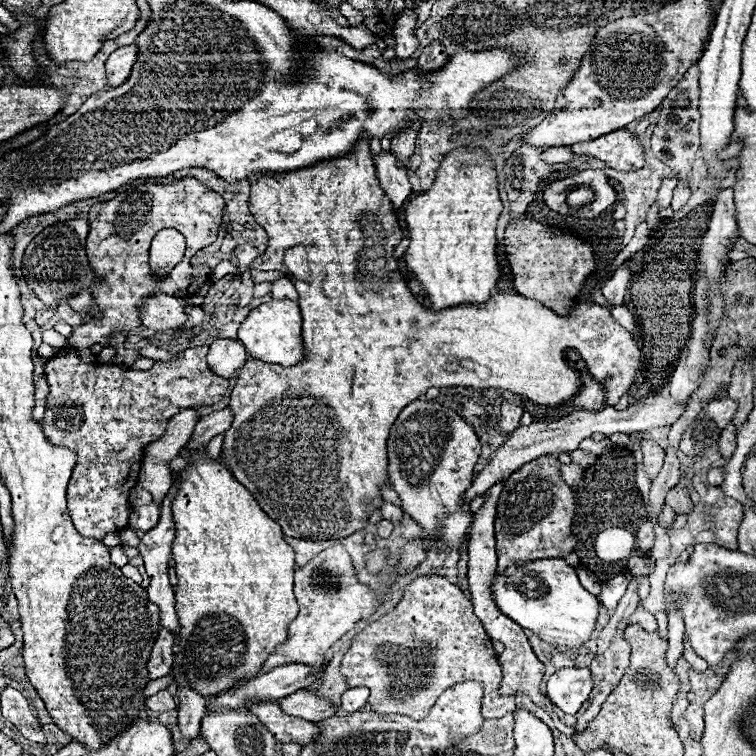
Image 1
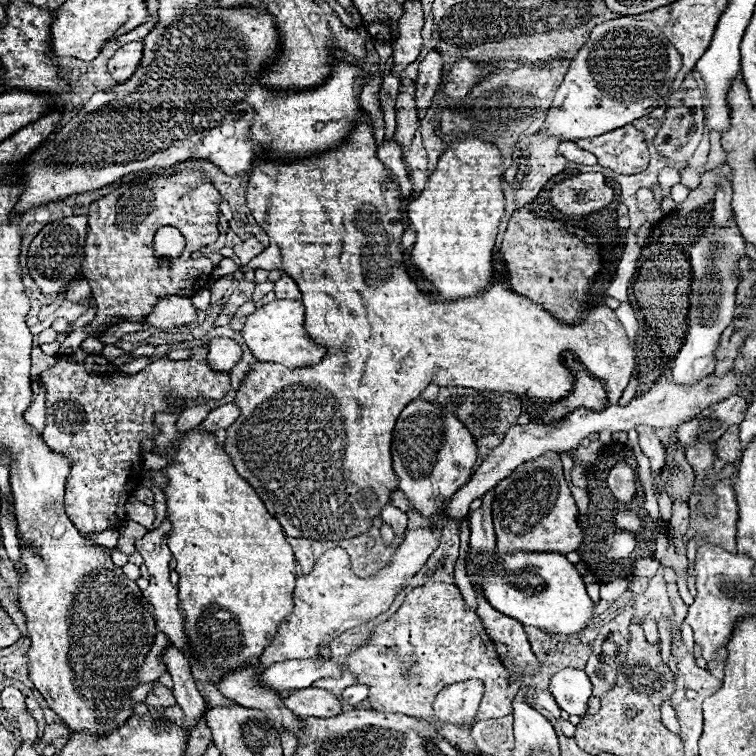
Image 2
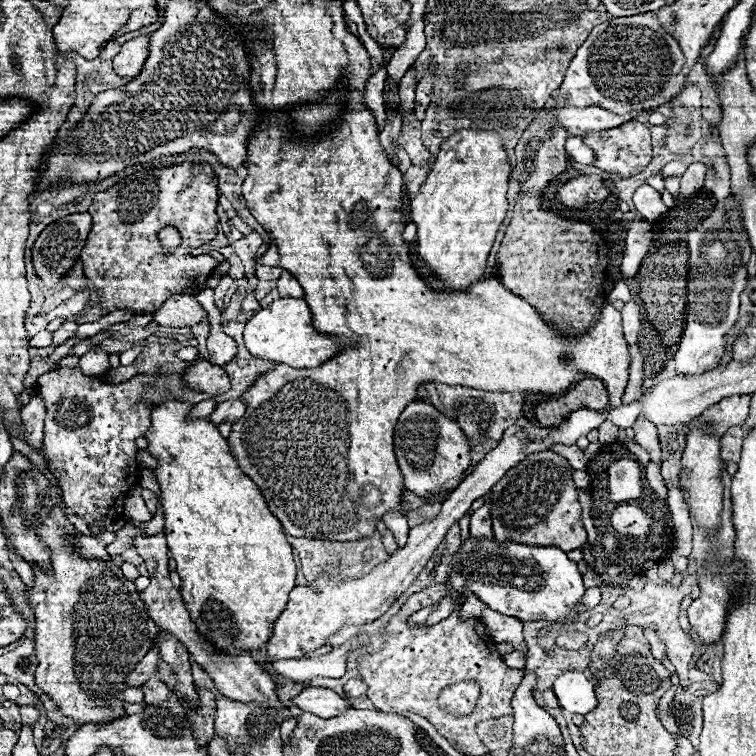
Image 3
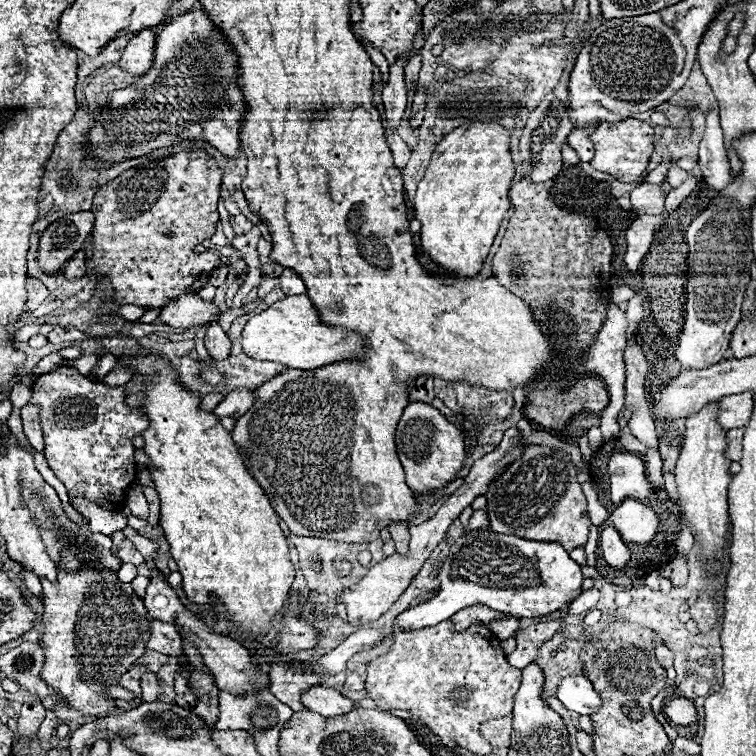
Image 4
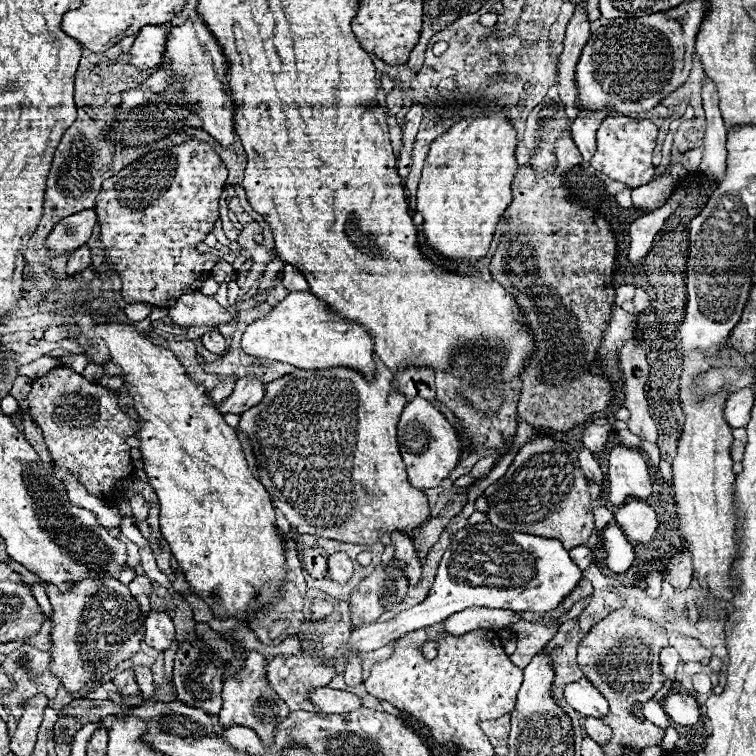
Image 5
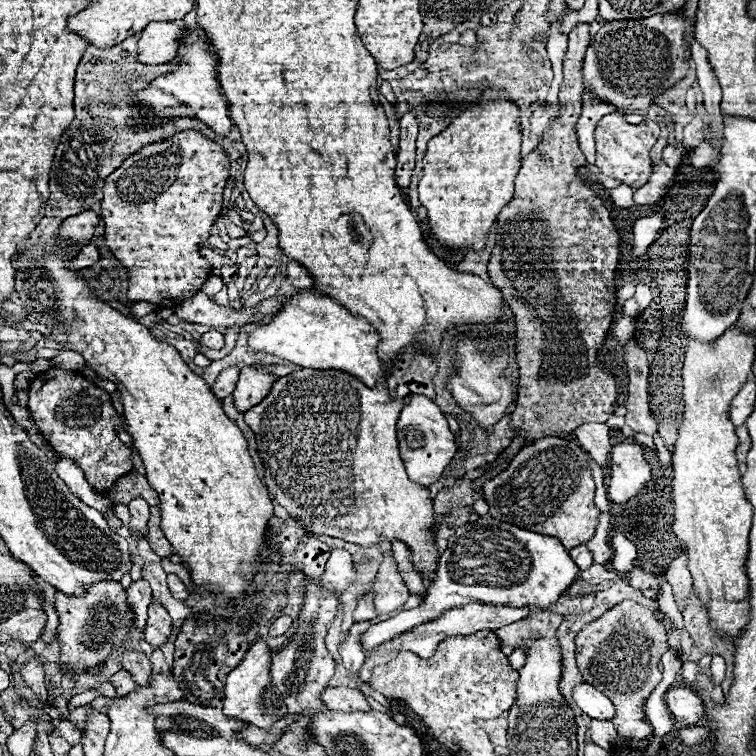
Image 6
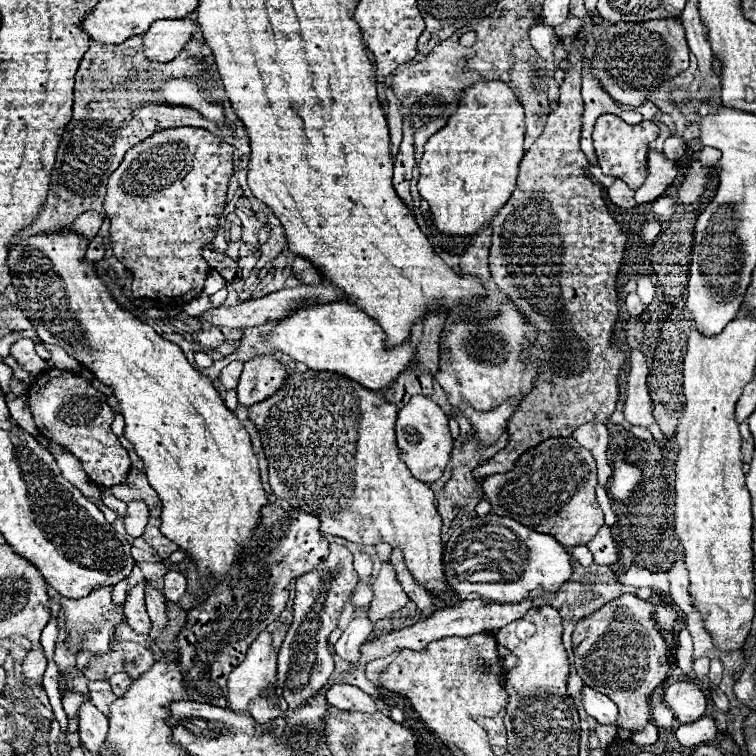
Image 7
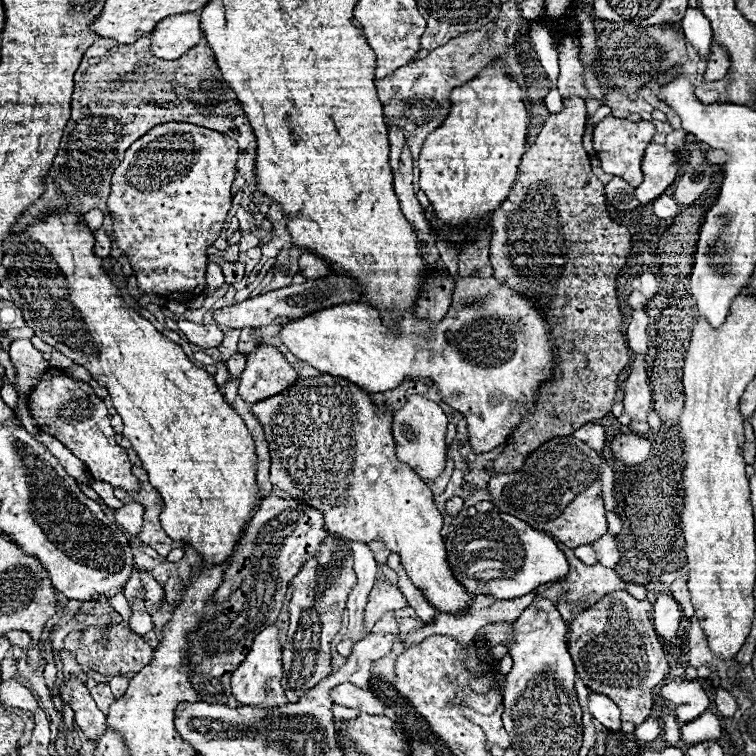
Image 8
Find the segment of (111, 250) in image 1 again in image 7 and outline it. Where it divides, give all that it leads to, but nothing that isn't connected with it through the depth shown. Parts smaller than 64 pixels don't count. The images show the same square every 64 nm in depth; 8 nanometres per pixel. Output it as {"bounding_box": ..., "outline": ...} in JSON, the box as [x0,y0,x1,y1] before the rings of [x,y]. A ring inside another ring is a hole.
{"bounding_box":[104,126,232,306],"outline":[[[190,126],[158,132],[136,144],[134,150],[126,152],[122,164],[108,178],[104,210],[110,220],[112,252],[134,276],[134,298],[153,299],[177,306],[194,300],[202,292],[204,280],[210,272],[210,266],[202,258],[202,248],[216,236],[232,168],[232,146],[208,130]]]}

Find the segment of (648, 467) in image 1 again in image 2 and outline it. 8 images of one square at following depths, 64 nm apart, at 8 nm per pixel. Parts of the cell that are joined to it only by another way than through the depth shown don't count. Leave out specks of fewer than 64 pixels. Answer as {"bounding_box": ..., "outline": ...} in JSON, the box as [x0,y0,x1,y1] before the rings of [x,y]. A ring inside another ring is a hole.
{"bounding_box":[638,428,664,472],"outline":[[[638,428],[638,440],[640,440],[642,452],[650,460],[652,472],[660,472],[664,466],[664,448],[662,448],[658,436],[654,434],[654,430],[652,428]]]}

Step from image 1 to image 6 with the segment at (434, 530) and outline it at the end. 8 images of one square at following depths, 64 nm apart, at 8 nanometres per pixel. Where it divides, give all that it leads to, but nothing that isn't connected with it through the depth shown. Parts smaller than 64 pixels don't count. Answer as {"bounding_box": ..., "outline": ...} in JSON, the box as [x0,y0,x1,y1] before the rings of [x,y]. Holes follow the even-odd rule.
{"bounding_box":[398,396,456,488],"outline":[[[414,396],[410,404],[402,408],[398,418],[398,442],[400,456],[408,470],[408,478],[426,488],[442,478],[446,466],[456,454],[456,438],[444,418],[444,412],[426,396]]]}

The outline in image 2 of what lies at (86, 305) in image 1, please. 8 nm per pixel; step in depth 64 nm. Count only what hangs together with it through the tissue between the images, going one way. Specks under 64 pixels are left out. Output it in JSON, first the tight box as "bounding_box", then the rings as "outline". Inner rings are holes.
{"bounding_box":[66,280,90,304],"outline":[[[76,280],[70,290],[66,292],[66,300],[74,302],[74,304],[80,304],[82,300],[88,300],[90,298],[90,286],[86,280]]]}

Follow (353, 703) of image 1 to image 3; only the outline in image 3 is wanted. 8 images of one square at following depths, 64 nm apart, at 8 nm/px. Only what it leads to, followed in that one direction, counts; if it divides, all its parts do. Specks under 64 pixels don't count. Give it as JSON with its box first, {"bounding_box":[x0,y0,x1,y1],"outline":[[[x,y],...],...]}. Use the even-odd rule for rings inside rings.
{"bounding_box":[344,680,366,698],"outline":[[[350,680],[344,686],[344,694],[350,698],[360,698],[362,694],[366,694],[366,684],[362,680]]]}

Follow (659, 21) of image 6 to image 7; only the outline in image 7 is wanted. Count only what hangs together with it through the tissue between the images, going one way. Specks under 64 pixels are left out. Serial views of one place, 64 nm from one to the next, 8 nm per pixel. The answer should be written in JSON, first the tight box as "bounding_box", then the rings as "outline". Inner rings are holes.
{"bounding_box":[590,18,688,106],"outline":[[[676,18],[616,22],[596,36],[590,68],[612,100],[626,106],[642,106],[654,88],[688,68],[688,54],[684,26]]]}

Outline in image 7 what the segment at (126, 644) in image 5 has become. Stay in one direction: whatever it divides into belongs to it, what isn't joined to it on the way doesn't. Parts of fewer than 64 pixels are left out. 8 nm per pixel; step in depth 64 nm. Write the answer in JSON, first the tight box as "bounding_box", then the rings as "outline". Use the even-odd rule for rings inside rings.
{"bounding_box":[60,586,126,656],"outline":[[[100,586],[80,600],[68,600],[68,598],[60,600],[62,614],[66,618],[66,622],[64,622],[66,640],[72,648],[76,648],[76,652],[86,650],[86,652],[98,656],[98,654],[106,654],[106,650],[110,650],[112,636],[116,634],[118,626],[126,620],[124,606],[112,602],[112,590],[114,590],[114,586]]]}

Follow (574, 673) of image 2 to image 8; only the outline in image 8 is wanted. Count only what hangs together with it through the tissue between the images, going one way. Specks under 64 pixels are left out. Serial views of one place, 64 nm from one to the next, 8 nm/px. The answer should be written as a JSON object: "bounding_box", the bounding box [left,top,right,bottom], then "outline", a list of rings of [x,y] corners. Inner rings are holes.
{"bounding_box":[588,692,622,734],"outline":[[[590,692],[590,696],[588,696],[588,710],[598,722],[602,722],[612,732],[620,734],[620,726],[622,726],[620,710],[610,698],[606,698],[602,694],[596,694],[596,692]]]}

